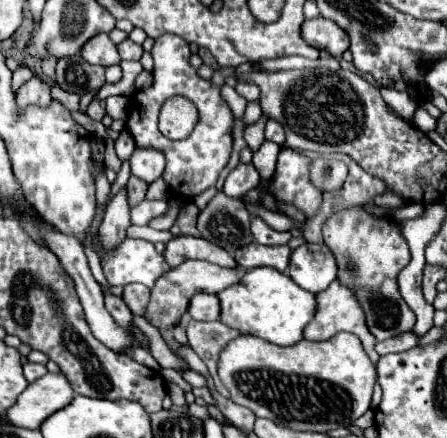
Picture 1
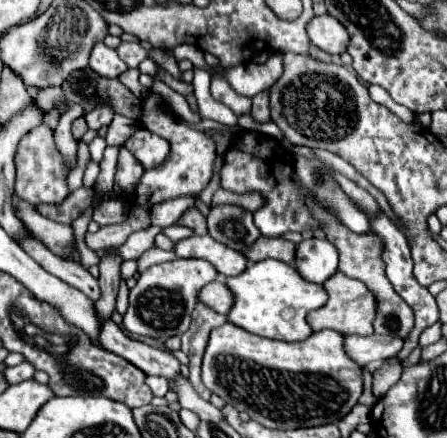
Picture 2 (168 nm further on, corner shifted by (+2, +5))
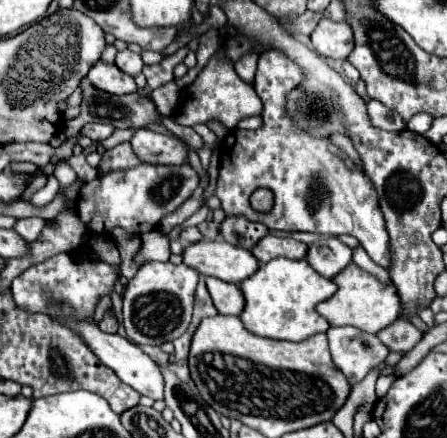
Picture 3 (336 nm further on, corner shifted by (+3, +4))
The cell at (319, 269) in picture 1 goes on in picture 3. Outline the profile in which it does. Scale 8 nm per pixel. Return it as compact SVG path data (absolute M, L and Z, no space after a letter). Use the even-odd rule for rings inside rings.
M336 236L318 240L310 244L306 260L318 274L326 278L334 278L338 272L342 272L352 262L352 248L348 248Z

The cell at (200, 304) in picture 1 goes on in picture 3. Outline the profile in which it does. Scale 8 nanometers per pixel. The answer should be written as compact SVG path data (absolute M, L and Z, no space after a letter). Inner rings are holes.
M206 278L206 286L220 314L238 316L244 310L244 294L236 284L228 284L218 278Z

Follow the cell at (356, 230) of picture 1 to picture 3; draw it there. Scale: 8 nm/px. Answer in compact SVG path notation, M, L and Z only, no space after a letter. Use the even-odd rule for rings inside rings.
M398 318L388 328L380 330L380 334L376 336L390 348L390 352L408 352L422 340L422 332L416 330L412 322L402 318Z

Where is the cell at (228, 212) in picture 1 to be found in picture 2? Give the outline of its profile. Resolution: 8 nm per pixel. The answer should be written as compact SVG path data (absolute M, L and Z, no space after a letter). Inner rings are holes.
M239 205L211 207L207 215L207 227L209 227L209 235L215 241L235 251L241 251L243 247L251 245L261 235L259 229L253 225L253 213L249 213Z

